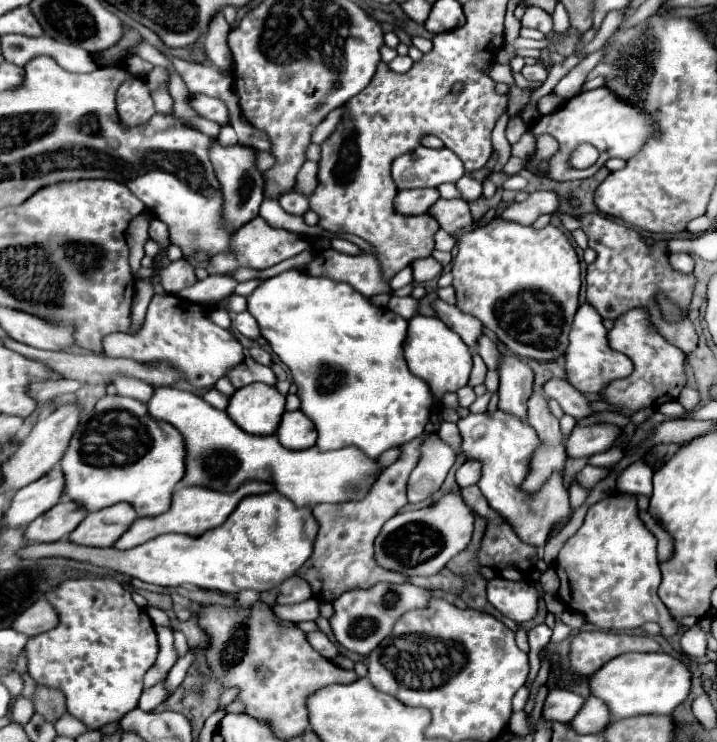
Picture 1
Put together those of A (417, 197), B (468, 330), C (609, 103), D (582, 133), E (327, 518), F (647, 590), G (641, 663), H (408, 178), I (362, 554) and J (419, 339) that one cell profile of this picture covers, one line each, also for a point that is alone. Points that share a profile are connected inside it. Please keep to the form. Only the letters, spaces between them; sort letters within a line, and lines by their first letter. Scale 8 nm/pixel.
A
B
C D
E I
F
G
H
J

